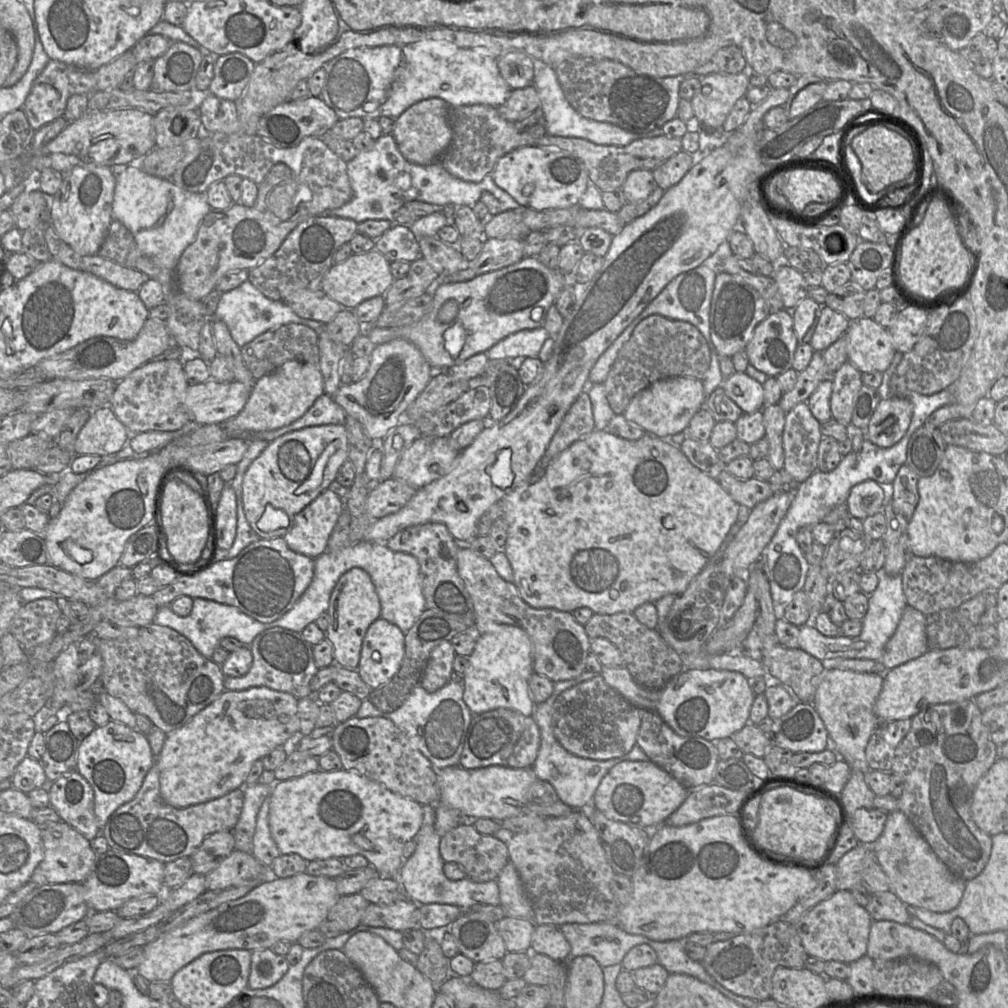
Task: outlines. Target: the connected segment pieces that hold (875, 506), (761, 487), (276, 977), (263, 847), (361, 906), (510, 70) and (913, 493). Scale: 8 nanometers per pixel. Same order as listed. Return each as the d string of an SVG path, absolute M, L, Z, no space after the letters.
M869 479L853 486L845 503L850 516L863 520L883 511L883 500L880 483Z
M725 469L719 474L718 482L736 503L749 509L773 494L770 482L754 477L739 479Z
M271 948L251 950L248 988L263 989L273 986L286 974L289 966L286 957L276 954Z
M270 795L263 801L257 814L255 833L253 838L253 856L265 867L270 867L272 862L280 856L269 827Z
M360 893L340 896L330 909L327 920L337 923L342 932L348 932L361 925L362 916L369 904Z
M506 51L497 57L499 72L512 89L526 87L534 79L534 59L524 51Z
M905 463L892 483L893 506L909 521L919 501L918 475Z

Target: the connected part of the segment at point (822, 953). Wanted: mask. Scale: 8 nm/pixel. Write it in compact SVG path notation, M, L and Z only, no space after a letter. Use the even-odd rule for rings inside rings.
M839 890L791 925L794 925L808 956L825 962L838 961L851 964L866 955L872 922L866 908L855 901L851 891Z

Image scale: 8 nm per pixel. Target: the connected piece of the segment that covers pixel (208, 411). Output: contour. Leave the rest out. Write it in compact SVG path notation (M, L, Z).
M209 379L189 385L185 394L185 406L195 425L222 423L234 418L243 409L253 386L233 380L218 382Z

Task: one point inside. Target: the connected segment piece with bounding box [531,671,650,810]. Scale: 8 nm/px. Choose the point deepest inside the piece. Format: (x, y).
(575, 780)

